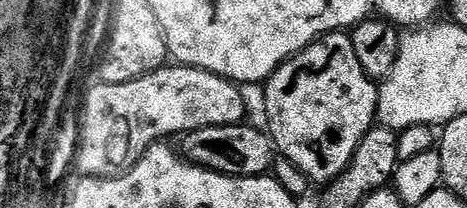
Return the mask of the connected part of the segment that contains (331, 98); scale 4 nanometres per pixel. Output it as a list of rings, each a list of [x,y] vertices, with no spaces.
[[[345,31],[329,32],[313,40],[292,59],[285,60],[265,81],[266,120],[270,123],[268,135],[277,155],[282,156],[298,172],[303,172],[314,184],[325,186],[336,179],[352,162],[362,139],[375,127],[378,114],[379,85],[364,74],[364,66],[356,59],[349,35]]]

